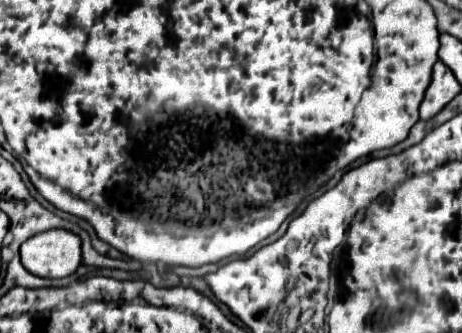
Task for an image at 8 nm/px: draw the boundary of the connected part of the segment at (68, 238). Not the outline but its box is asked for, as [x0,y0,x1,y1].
[21,228,81,278]

